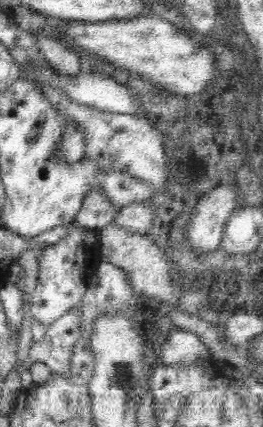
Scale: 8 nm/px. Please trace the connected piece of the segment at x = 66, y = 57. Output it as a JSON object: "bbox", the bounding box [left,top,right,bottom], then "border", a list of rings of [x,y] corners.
{"bbox":[35,33,81,76],"border":[[[40,33],[35,38],[42,59],[56,74],[78,76],[81,73],[80,57],[74,48],[62,45],[62,41],[48,34]]]}

